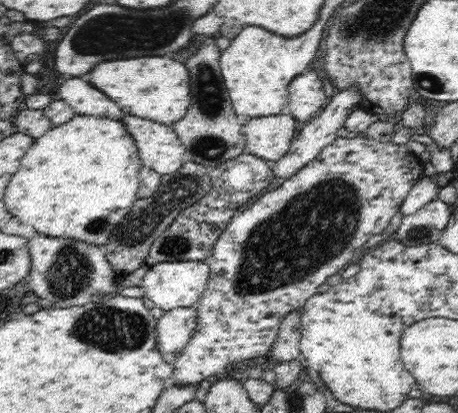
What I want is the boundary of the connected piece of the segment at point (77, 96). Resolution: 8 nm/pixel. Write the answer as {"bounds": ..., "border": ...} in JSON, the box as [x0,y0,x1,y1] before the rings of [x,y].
{"bounds":[57,76,124,119],"border":[[[72,76],[66,83],[62,83],[57,97],[68,103],[77,115],[94,115],[110,119],[122,119],[124,115],[124,112],[118,109],[118,105],[112,99],[108,99],[108,95],[84,81],[84,76]]]}

